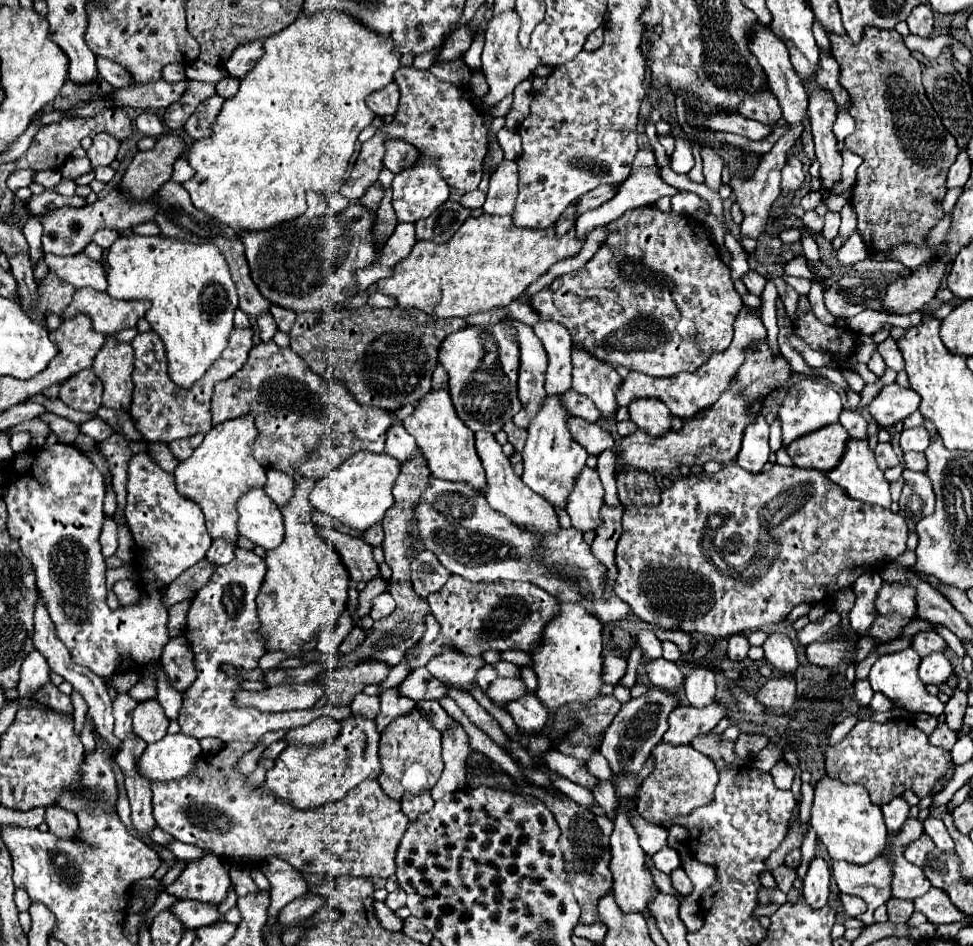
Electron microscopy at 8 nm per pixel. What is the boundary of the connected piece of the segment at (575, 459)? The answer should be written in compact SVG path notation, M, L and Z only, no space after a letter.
M547 395L547 399L543 399L539 413L535 415L533 423L529 423L527 427L527 443L523 449L523 481L543 499L547 499L553 507L565 509L565 501L573 489L575 477L581 473L581 469L585 467L585 459L587 459L587 451L571 437L567 421L569 421L571 413L567 411L567 407L563 407L563 399L561 395Z

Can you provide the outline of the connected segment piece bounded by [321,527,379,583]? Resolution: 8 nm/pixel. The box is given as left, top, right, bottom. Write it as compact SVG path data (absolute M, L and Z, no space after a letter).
M321 527L321 537L325 537L339 551L343 565L347 567L355 583L359 581L367 583L369 579L375 579L379 575L379 567L373 559L371 545L367 545L363 539L339 533L335 529L325 529L325 527Z

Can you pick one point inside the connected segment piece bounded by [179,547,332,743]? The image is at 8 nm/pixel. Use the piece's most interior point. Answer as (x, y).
(222, 627)

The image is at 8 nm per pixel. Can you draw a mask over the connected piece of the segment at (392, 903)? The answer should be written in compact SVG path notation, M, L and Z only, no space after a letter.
M395 889L393 893L389 893L387 895L387 899L385 899L385 905L391 909L391 911L397 911L399 907L405 907L405 891L403 889Z

